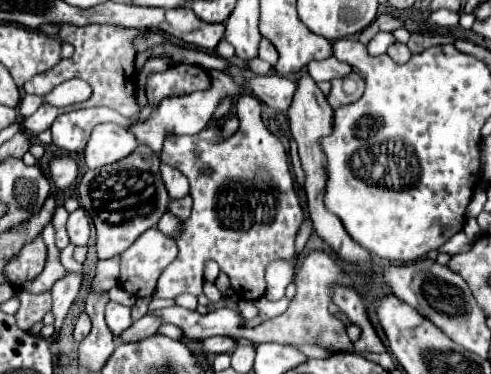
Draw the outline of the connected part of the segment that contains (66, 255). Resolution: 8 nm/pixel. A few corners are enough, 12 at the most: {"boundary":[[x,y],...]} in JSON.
{"boundary":[[74,245],[60,253],[60,261],[68,271],[82,273],[80,263],[72,259]]}

